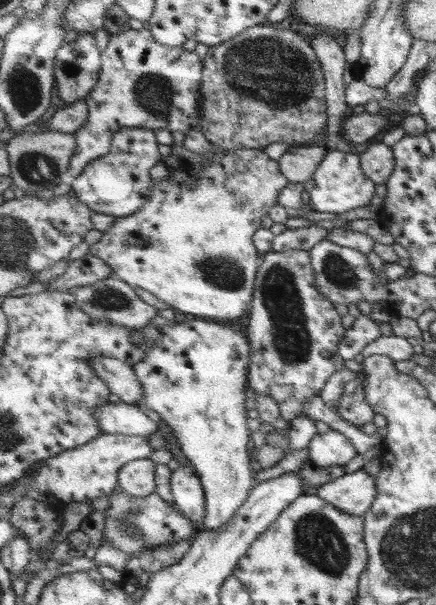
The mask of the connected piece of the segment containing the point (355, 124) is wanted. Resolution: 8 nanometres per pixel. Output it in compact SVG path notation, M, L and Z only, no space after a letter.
M359 113L359 115L351 115L349 119L345 119L343 123L343 133L347 139L353 141L353 145L363 145L365 143L373 143L373 137L385 129L391 127L389 119L383 113Z

